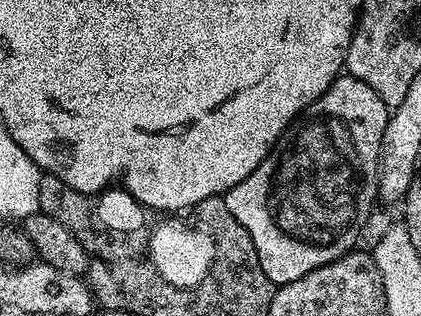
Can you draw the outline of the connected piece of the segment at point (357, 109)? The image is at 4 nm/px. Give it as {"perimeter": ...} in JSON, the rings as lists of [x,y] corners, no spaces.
{"perimeter":[[[342,74],[330,86],[326,92],[319,97],[314,104],[309,105],[277,140],[273,148],[269,152],[269,157],[264,160],[257,169],[255,169],[243,182],[231,189],[230,192],[224,193],[223,199],[227,210],[231,210],[231,214],[235,214],[235,218],[243,226],[243,230],[247,230],[247,234],[251,234],[251,242],[255,242],[255,254],[259,254],[259,266],[263,270],[263,274],[267,274],[267,278],[275,286],[282,284],[290,284],[299,278],[303,278],[307,274],[311,274],[311,270],[315,270],[319,266],[323,266],[332,260],[338,260],[340,256],[354,251],[357,235],[361,232],[361,227],[369,220],[369,211],[373,208],[373,200],[378,199],[377,194],[377,167],[379,166],[379,158],[381,157],[381,143],[383,142],[383,130],[387,130],[387,122],[389,121],[390,109],[383,102],[383,98],[379,98],[379,94],[375,94],[375,90],[371,90],[371,86],[367,86],[367,82],[359,82],[359,78]]]}

